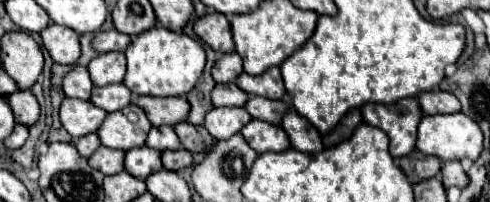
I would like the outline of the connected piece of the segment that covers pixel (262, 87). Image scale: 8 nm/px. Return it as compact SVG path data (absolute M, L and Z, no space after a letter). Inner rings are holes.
M269 67L265 73L255 75L255 77L241 73L241 77L237 77L235 85L239 89L243 89L247 95L261 95L261 97L269 97L269 99L281 99L285 95L285 85L283 85L279 67Z

